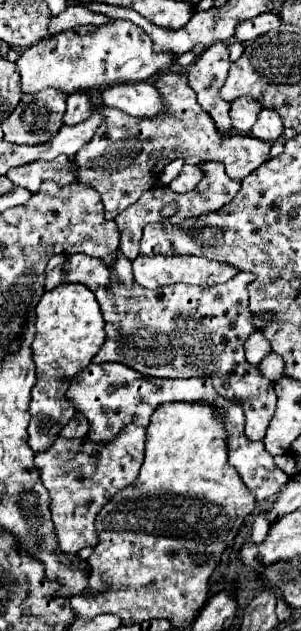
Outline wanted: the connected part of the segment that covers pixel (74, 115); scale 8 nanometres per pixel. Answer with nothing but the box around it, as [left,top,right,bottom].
[62,94,92,126]

